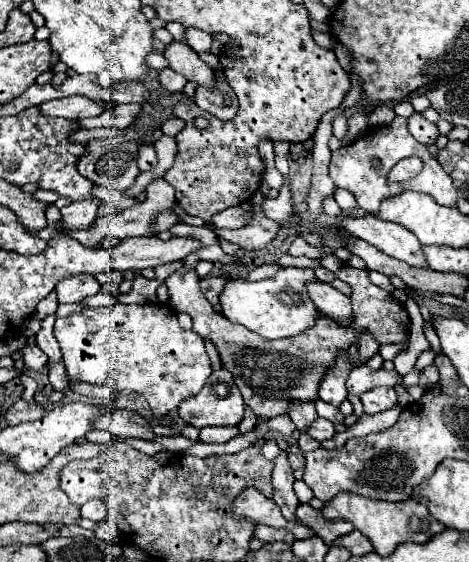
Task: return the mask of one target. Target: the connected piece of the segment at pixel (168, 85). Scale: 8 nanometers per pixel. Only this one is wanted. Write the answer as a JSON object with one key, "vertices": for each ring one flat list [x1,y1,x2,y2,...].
{"vertices":[[165,68,165,70,159,72,159,82,161,82,161,86,167,92,181,92,183,86,187,84,187,78,181,76,181,74,177,74,177,72,173,72,171,68]]}

